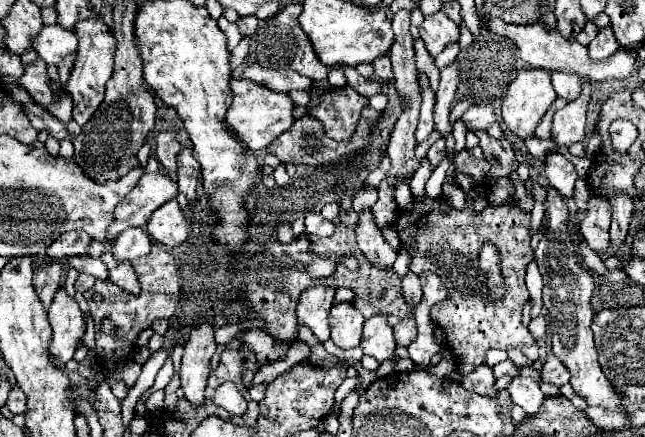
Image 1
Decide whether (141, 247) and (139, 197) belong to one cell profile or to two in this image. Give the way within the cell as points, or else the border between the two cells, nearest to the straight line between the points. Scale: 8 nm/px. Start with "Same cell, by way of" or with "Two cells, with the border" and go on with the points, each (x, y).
Two cells, with the border (111, 249), (111, 243), (113, 243), (113, 241), (115, 241), (115, 239), (126, 228), (138, 227), (145, 229)

